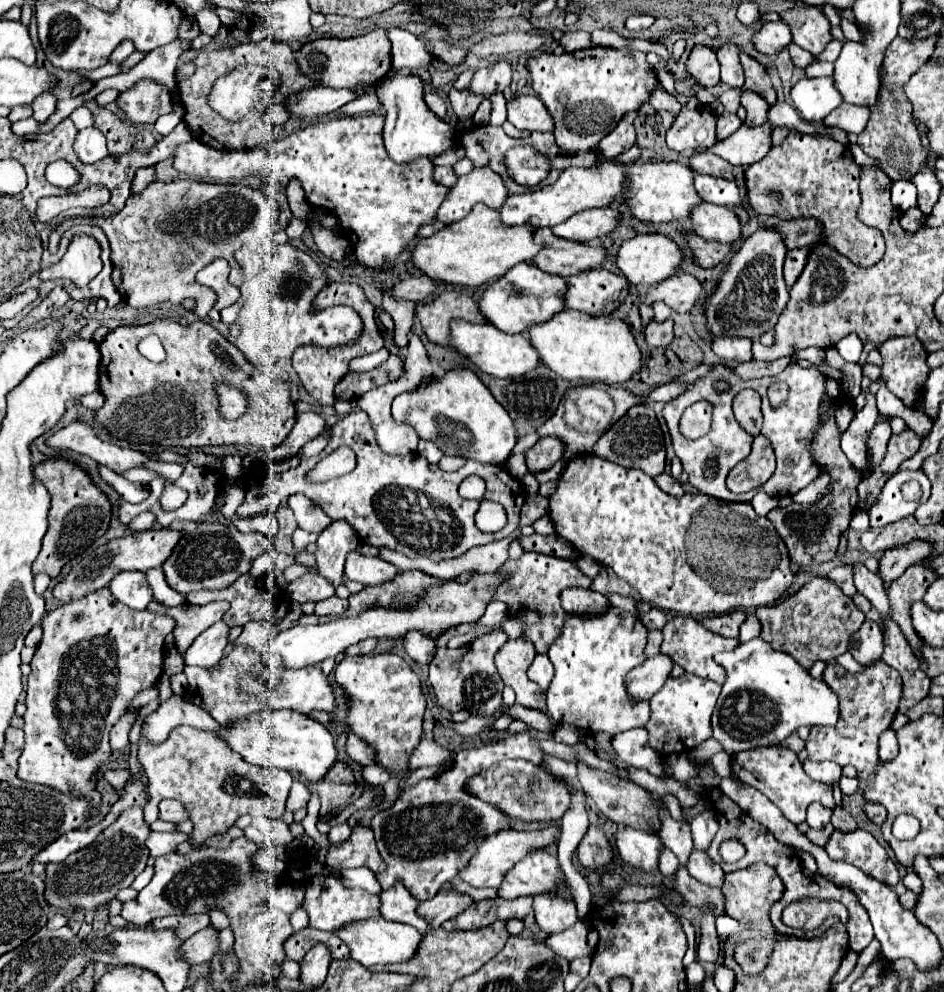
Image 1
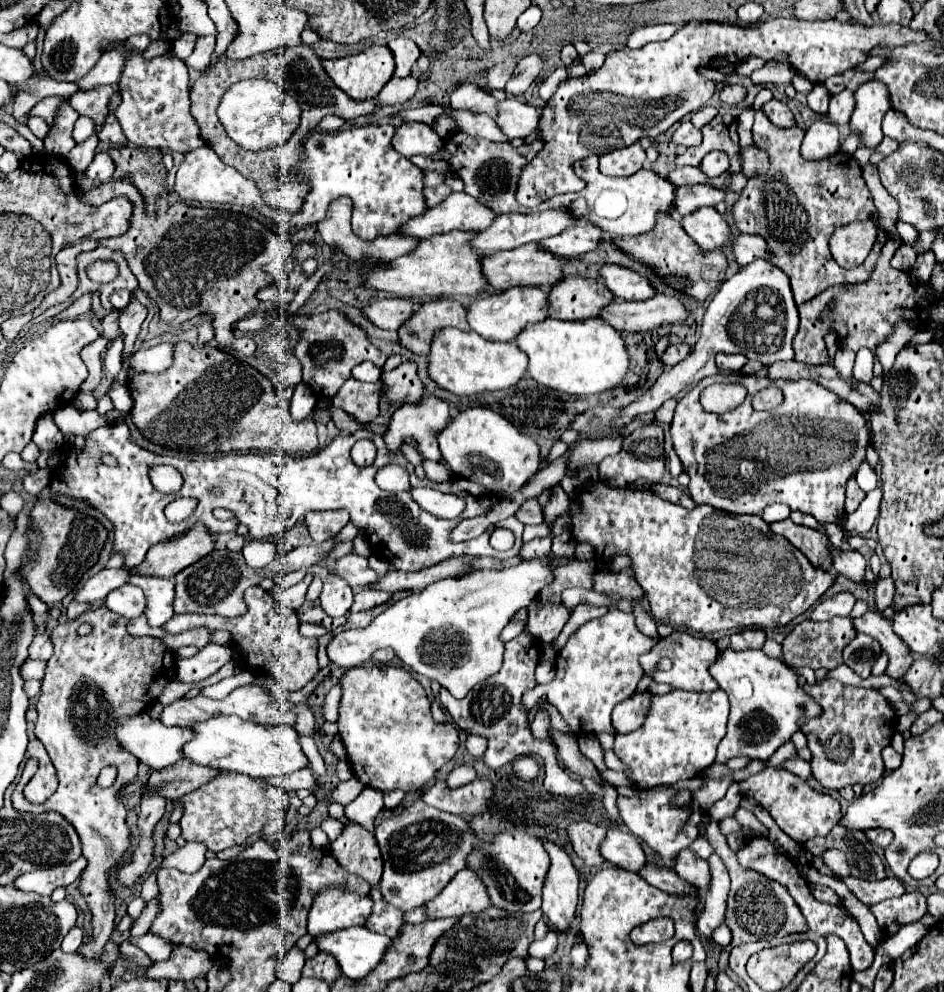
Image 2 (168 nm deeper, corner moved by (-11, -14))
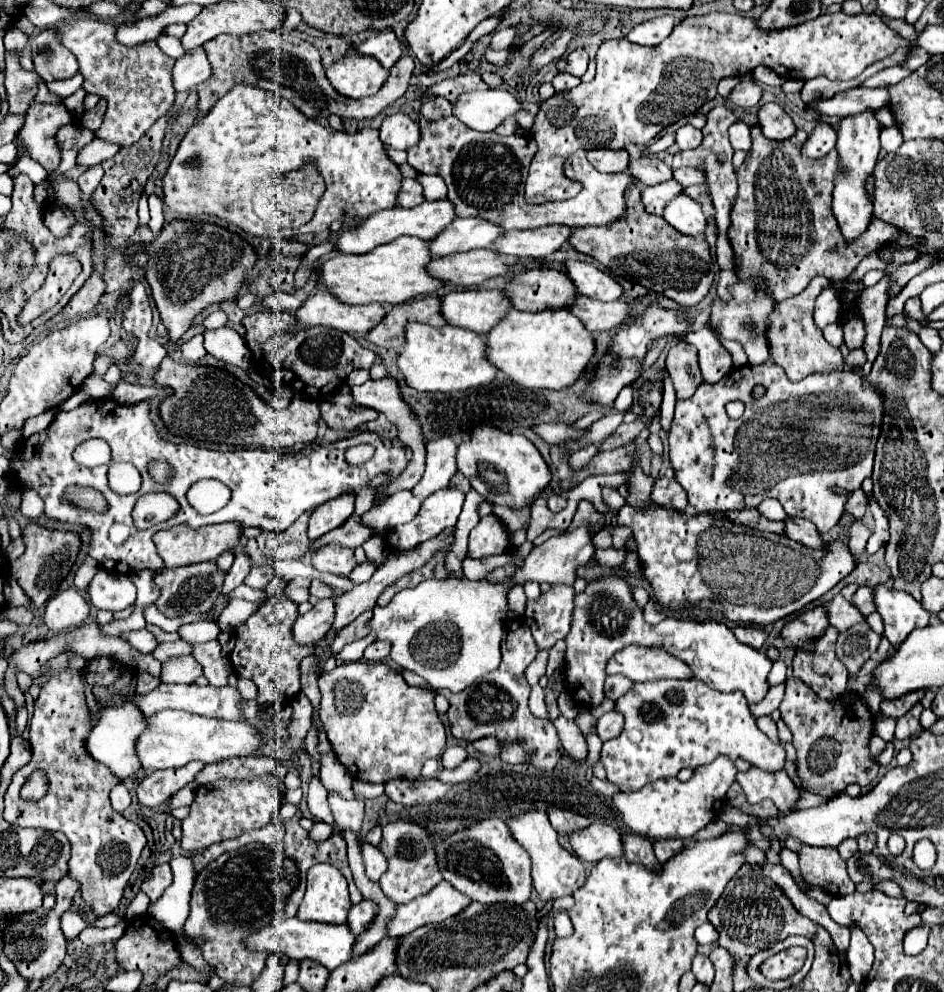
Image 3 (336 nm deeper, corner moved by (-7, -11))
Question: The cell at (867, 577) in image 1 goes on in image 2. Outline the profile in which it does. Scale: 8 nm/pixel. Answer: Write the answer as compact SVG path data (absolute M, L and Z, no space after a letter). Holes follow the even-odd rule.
M835 548L835 562L833 568L843 574L845 578L863 584L865 582L865 558L857 550L839 550Z

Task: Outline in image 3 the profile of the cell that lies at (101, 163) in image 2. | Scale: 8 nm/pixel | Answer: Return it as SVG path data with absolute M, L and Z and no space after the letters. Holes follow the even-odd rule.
M95 165L95 167L89 167L83 171L83 175L79 177L79 189L85 193L85 195L91 195L95 191L95 187L99 185L103 177L103 169L101 165Z

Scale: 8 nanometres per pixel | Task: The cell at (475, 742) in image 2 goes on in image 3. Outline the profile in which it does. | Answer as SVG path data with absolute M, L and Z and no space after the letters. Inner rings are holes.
M495 737L477 739L477 741L473 743L473 747L475 747L481 755L485 755L485 757L499 757L499 753L501 753L501 741L495 739Z

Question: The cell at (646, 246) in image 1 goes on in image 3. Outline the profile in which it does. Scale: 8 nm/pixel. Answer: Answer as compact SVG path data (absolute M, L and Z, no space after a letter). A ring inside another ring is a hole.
M565 261L565 275L575 283L577 293L597 301L615 301L623 293L621 285L607 273L585 261Z

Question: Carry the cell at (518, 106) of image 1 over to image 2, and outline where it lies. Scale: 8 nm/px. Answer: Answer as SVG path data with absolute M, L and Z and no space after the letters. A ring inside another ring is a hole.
M507 98L499 104L499 118L497 124L501 132L513 140L513 138L527 138L531 134L539 134L539 118L541 112L527 102L521 102L517 98Z

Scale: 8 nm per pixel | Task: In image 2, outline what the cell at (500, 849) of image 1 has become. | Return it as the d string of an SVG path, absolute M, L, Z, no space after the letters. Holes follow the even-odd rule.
M461 870L455 874L451 884L427 904L431 918L447 918L447 916L463 916L469 912L483 912L491 906L491 898L487 894L485 882L479 878L475 870Z

